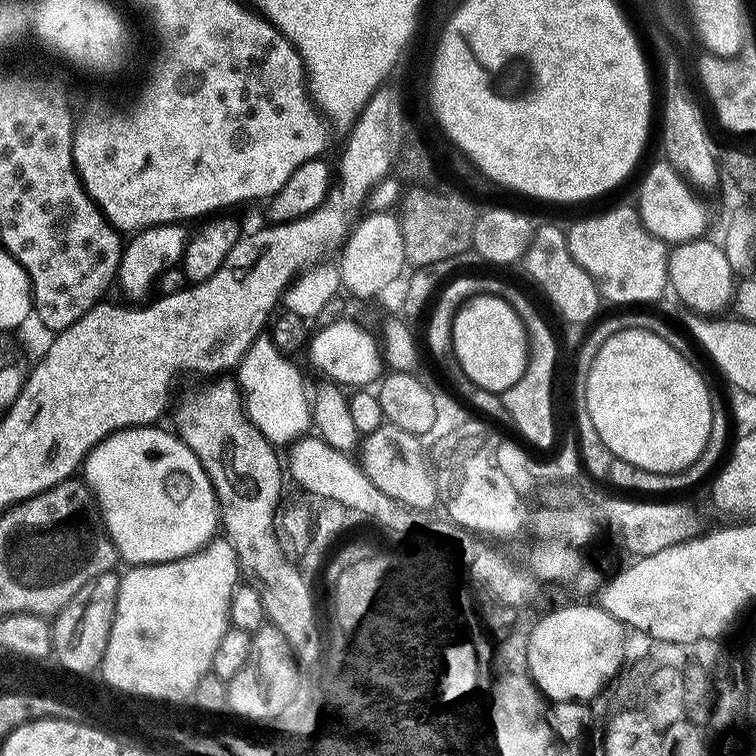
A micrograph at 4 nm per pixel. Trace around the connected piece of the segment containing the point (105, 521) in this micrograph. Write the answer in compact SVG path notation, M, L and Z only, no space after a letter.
M164 426L127 428L125 432L115 432L89 454L82 469L82 479L98 505L103 527L123 563L125 560L128 566L168 564L171 560L180 560L180 552L188 554L184 544L180 544L180 548L172 548L172 540L168 540L168 536L172 536L172 528L180 528L180 524L184 524L184 508L192 504L192 492L196 492L192 484L180 484L180 476L188 480L188 468L192 468L192 472L200 472L202 464L175 431L168 429L167 432Z

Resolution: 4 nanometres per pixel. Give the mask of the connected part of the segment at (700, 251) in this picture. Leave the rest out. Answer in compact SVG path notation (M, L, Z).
M701 238L675 245L668 258L666 280L669 285L672 283L679 303L699 316L716 318L729 311L734 291L734 273L719 243L711 244L708 238Z

